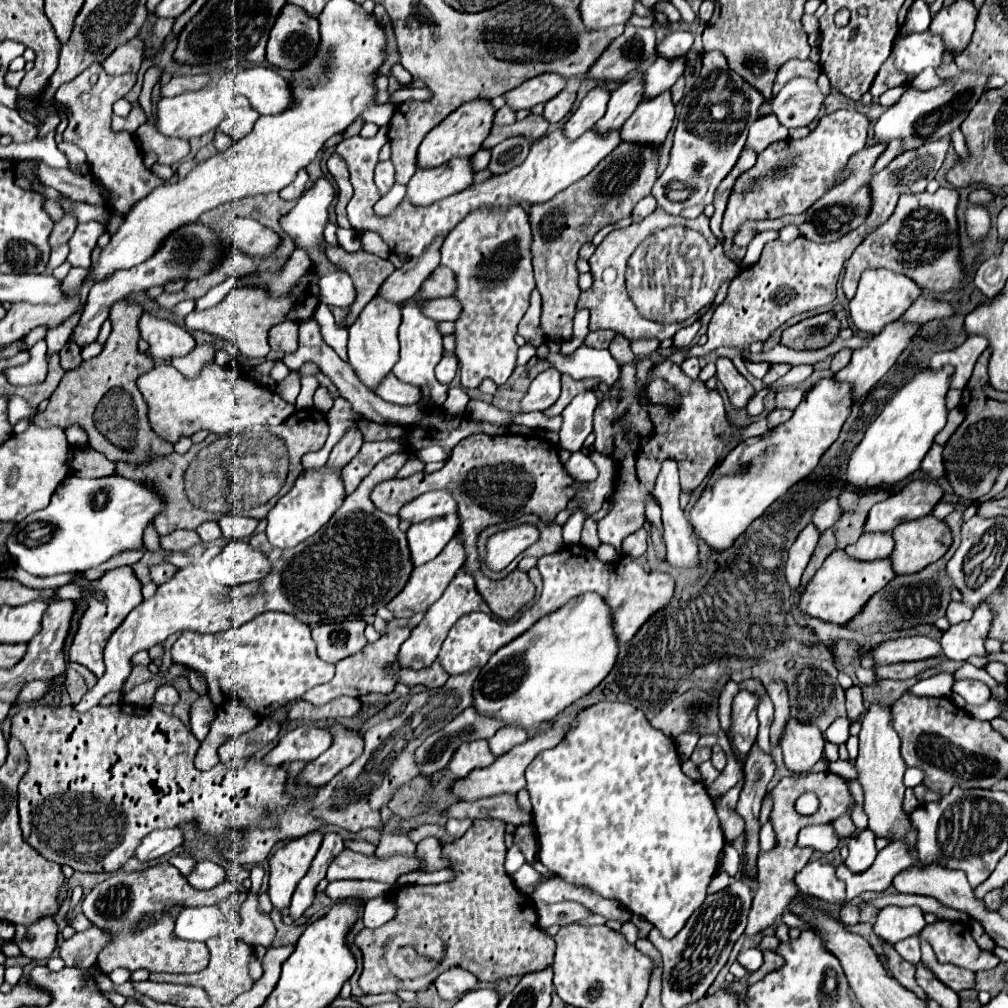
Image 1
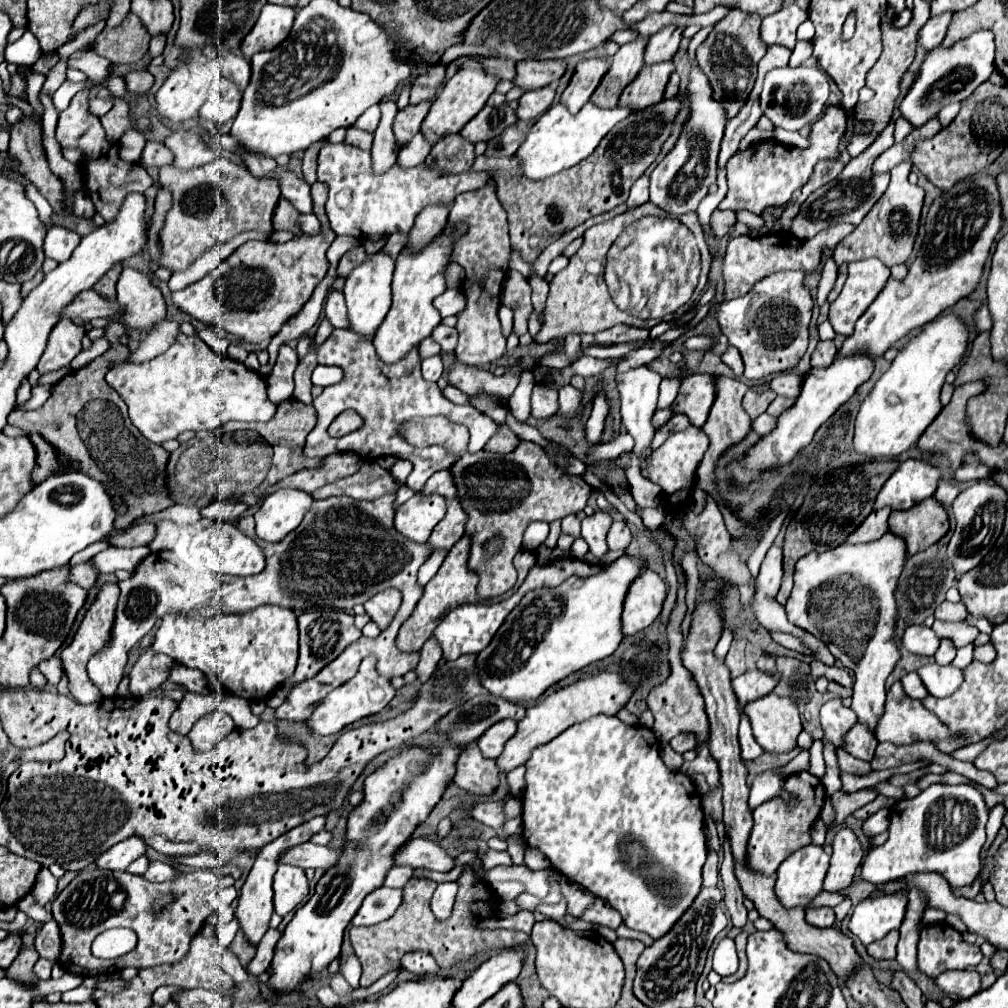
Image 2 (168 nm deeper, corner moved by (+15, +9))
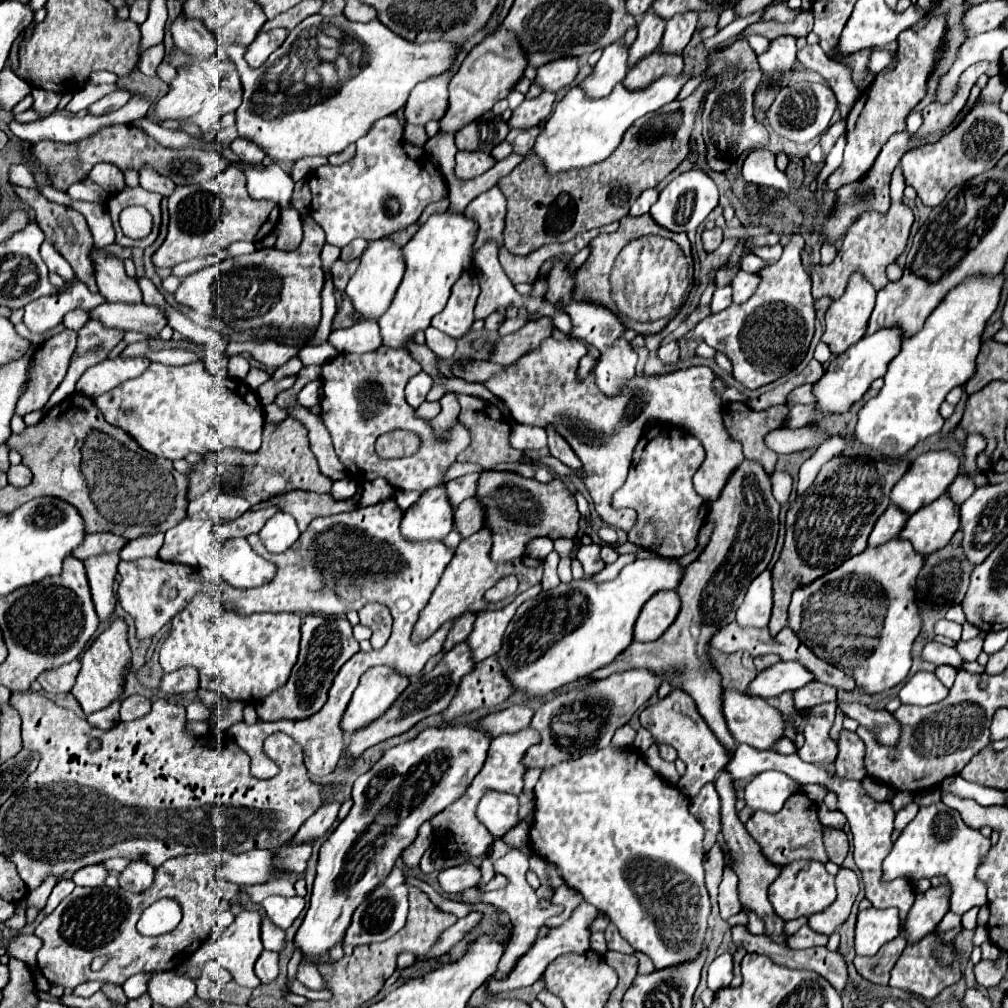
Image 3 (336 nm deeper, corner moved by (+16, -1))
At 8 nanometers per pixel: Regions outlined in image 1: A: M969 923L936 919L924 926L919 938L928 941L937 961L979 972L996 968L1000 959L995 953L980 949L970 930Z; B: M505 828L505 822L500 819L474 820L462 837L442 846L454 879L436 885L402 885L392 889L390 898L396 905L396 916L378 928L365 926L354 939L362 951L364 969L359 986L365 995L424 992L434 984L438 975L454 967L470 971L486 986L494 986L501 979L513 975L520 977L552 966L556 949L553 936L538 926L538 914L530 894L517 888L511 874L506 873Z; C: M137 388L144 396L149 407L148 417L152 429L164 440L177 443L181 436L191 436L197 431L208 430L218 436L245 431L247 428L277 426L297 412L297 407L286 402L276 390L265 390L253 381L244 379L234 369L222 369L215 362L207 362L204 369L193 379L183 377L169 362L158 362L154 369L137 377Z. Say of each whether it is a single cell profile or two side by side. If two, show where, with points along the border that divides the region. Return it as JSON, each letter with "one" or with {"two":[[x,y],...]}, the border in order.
{"A":"one","B":"one","C":"one"}

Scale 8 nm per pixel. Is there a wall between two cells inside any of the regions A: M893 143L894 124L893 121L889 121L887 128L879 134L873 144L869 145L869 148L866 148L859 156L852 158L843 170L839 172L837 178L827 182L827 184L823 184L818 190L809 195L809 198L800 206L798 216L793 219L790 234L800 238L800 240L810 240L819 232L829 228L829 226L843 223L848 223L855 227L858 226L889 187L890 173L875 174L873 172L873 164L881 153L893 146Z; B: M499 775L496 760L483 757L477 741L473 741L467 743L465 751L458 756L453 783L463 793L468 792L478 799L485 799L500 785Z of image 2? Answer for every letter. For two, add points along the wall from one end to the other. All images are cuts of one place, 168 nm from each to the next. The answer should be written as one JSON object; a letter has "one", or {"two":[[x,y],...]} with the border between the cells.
{"A":"one","B":"one"}

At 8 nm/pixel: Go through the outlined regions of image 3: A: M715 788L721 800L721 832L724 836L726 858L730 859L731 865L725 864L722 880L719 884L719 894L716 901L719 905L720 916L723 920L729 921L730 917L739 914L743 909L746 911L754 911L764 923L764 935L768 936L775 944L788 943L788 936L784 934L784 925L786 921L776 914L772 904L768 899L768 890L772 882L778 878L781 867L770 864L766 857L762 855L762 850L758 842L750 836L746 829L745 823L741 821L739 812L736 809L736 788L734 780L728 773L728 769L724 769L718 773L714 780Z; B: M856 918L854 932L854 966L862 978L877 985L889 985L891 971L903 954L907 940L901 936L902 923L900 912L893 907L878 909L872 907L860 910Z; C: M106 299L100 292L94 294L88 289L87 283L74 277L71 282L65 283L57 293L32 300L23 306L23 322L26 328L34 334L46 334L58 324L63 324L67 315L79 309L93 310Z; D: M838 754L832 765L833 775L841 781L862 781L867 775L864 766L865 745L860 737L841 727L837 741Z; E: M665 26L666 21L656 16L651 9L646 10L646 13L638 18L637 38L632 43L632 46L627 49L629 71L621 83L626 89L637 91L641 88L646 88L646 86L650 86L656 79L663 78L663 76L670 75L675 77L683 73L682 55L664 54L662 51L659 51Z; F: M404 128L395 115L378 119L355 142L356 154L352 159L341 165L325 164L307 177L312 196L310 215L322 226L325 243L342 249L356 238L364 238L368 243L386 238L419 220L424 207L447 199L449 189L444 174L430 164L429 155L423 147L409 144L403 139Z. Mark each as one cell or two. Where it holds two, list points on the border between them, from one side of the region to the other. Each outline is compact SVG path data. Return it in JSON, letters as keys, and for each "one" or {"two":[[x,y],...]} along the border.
{"A":{"two":[[731,865],[730,867],[737,878],[736,890],[738,900],[743,908]]},"B":{"two":[[900,935],[890,939],[873,955],[856,955]]},"C":"one","D":"one","E":{"two":[[658,49],[644,57],[629,70]]},"F":"one"}

